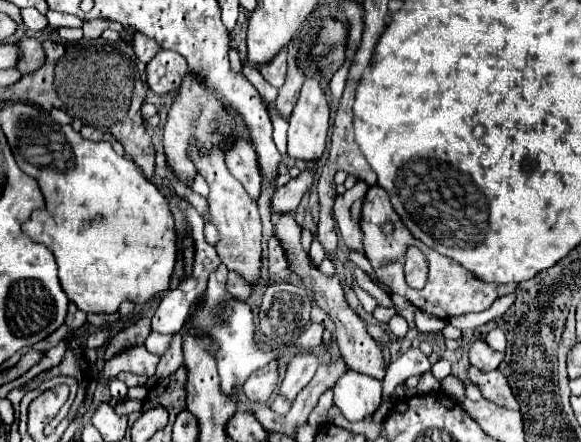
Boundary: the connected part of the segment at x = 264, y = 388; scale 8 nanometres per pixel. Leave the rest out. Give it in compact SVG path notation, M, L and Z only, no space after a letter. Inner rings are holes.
M273 359L265 367L247 377L247 381L243 383L243 393L249 401L269 403L277 383L279 383L279 363L277 359Z

